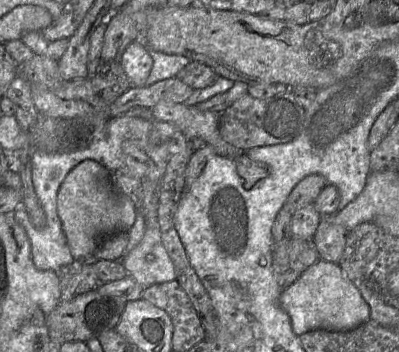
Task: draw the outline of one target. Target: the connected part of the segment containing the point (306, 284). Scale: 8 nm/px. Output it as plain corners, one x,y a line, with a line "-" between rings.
320,258
292,285
282,290
279,302
288,313
292,329
298,336
315,329
348,331
370,320
370,307
357,287
337,263

